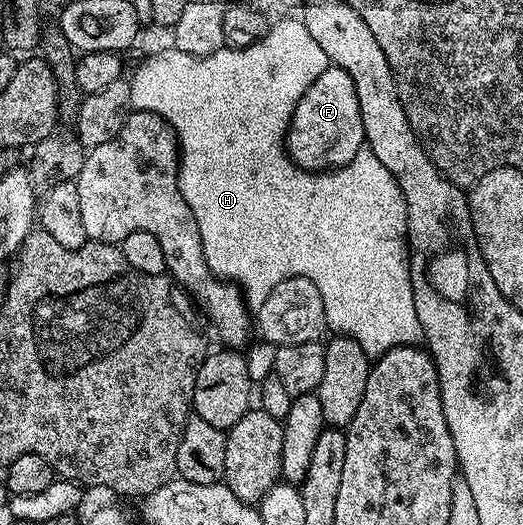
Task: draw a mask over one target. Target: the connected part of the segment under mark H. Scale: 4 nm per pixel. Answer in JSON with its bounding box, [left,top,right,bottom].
[132,17,423,357]

